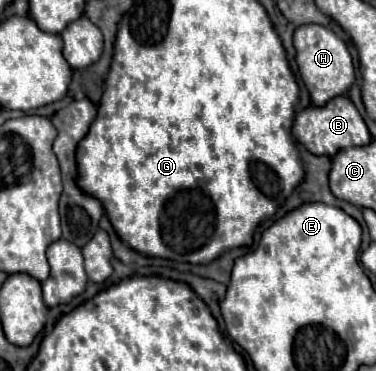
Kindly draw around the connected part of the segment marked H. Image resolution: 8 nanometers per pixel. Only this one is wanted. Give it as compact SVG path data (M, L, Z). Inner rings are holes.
M318 24L300 26L294 32L294 48L296 48L296 64L300 78L304 80L314 106L324 106L330 98L336 98L350 90L354 82L352 56L346 44L332 30Z

